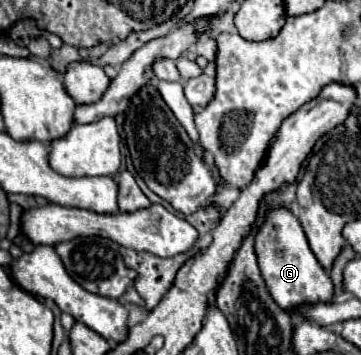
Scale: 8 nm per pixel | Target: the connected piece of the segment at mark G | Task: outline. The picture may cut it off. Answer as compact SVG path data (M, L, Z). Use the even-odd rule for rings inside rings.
M270 210L268 220L256 234L256 254L260 272L266 280L266 286L274 298L274 302L286 310L290 304L328 304L334 296L334 286L326 270L320 266L316 256L312 254L306 234L298 222L298 218L286 210Z

